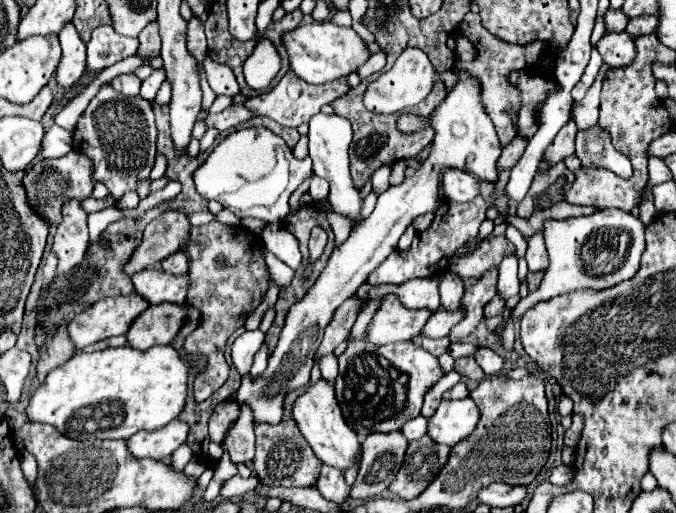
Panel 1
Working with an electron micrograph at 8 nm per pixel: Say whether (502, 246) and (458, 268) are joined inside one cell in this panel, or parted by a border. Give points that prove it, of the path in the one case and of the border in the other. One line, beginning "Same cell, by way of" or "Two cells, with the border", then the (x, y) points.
Same cell, by way of (480, 264)

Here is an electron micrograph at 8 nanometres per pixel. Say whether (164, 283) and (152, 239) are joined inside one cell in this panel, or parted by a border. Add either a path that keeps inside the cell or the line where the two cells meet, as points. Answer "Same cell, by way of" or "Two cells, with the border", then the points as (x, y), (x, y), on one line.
Two cells, with the border (131, 276), (133, 276), (135, 273), (138, 273), (139, 271), (143, 271), (143, 269), (152, 268)

